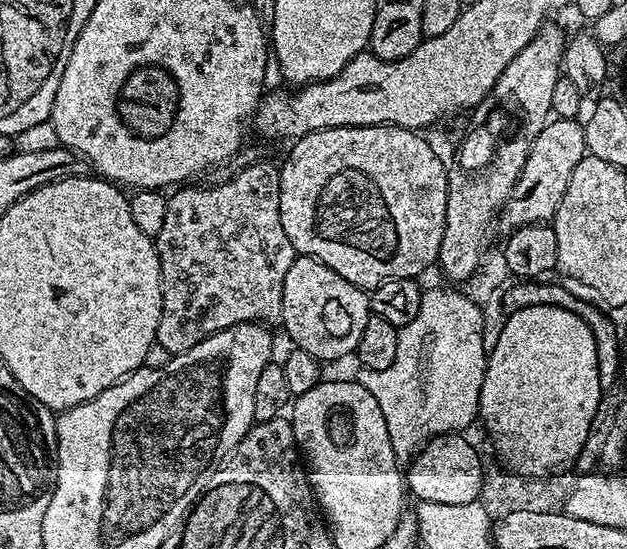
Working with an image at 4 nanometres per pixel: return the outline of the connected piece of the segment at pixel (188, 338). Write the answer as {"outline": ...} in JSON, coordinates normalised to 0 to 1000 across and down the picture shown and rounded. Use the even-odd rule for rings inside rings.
{"outline":[[[408,295],[383,308],[357,335],[337,335],[332,342],[292,339],[266,357],[257,426],[244,432],[247,461],[254,464],[260,537],[247,625],[263,630],[274,645],[301,638],[314,623],[373,590],[418,587],[432,594],[451,574],[455,499],[461,499],[461,485],[467,485],[474,461],[448,412],[445,306]]]}

